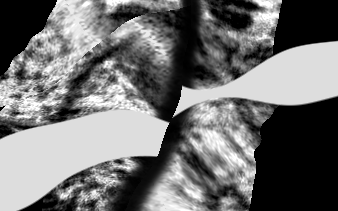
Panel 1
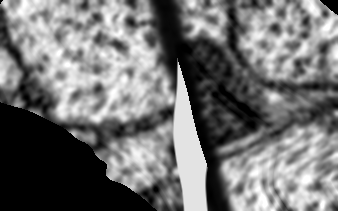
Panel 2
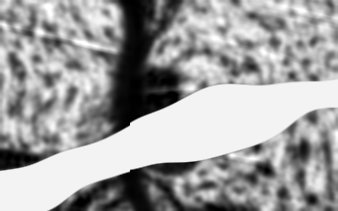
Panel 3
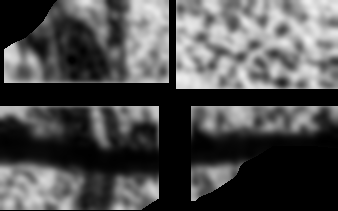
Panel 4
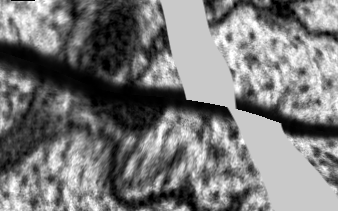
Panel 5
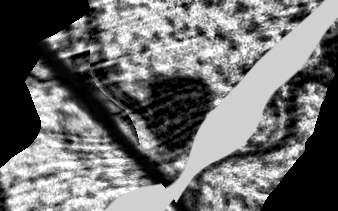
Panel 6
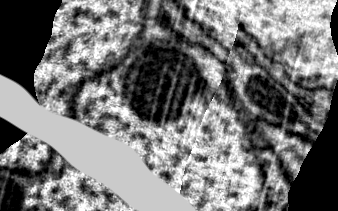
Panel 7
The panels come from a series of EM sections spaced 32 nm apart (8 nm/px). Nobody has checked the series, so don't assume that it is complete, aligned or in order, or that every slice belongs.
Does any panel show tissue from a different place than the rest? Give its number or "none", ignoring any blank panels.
none

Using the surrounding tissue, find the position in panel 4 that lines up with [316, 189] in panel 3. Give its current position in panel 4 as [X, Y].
[280, 72]

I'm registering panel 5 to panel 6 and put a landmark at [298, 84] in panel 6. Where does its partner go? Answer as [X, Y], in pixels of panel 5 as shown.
[180, 196]

